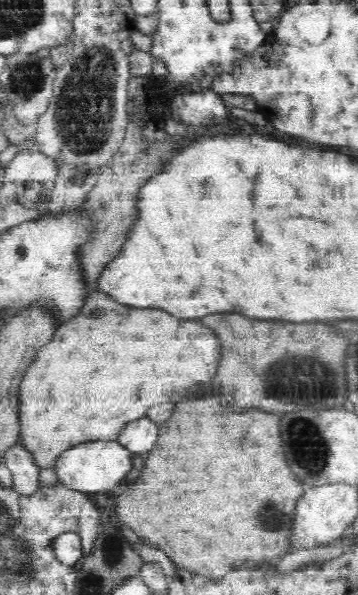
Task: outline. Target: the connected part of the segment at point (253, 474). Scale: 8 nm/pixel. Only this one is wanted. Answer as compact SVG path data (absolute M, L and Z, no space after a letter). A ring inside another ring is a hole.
M212 397L196 399L194 403L178 402L173 409L172 417L157 425L160 435L154 449L146 455L140 477L118 497L116 518L162 549L176 566L210 577L222 577L243 558L268 561L287 553L286 531L290 529L288 525L304 487L284 459L278 415L254 407L236 413ZM252 433L260 433L262 443L254 441L252 437L256 435Z

